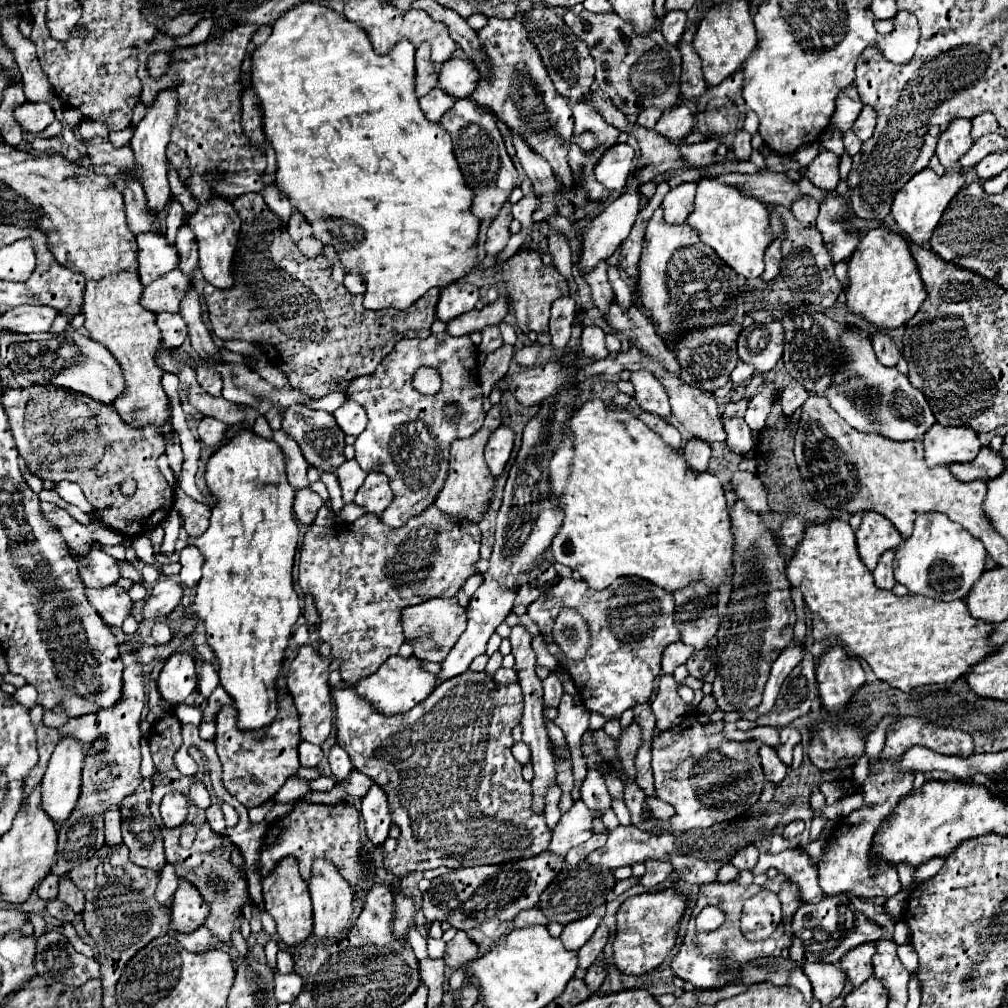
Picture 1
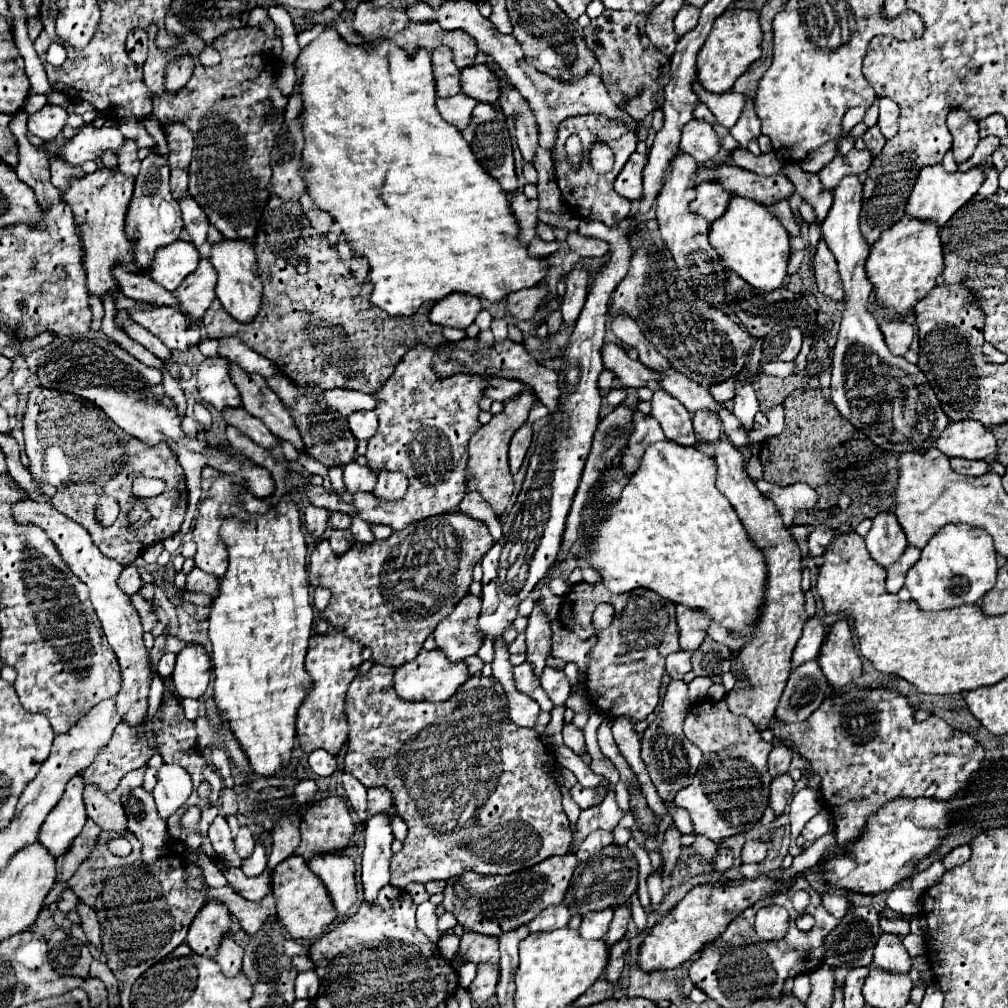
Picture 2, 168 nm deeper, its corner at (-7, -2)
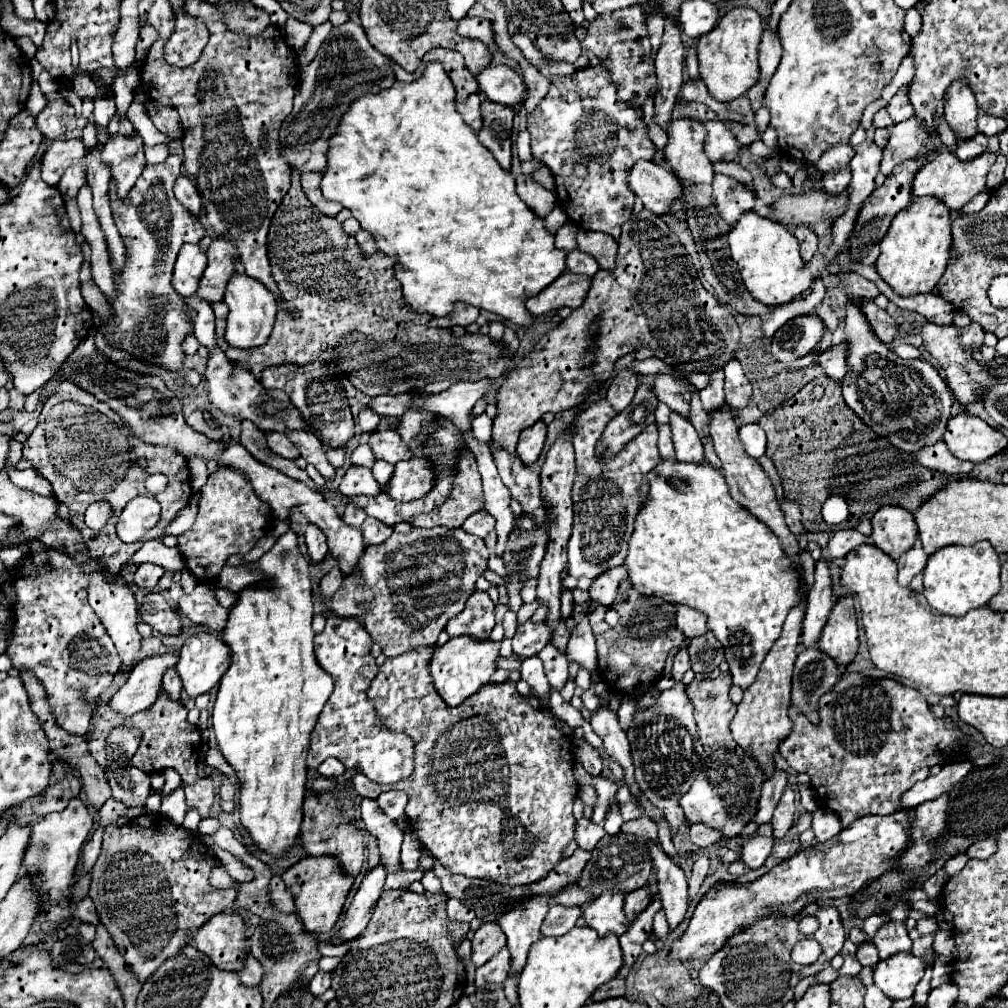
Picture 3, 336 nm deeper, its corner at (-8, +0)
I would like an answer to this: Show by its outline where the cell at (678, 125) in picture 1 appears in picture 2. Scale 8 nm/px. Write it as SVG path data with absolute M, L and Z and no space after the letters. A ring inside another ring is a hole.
M692 119L682 129L680 149L692 155L700 165L704 165L710 157L714 157L718 153L718 147L720 147L720 141L710 123L702 119Z

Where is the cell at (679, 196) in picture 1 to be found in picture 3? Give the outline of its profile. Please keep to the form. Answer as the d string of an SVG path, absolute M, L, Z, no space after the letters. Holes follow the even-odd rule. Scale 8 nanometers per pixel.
M719 173L715 175L713 201L729 225L735 225L735 221L739 221L745 211L751 211L755 199L757 199L755 191L749 189L747 185Z

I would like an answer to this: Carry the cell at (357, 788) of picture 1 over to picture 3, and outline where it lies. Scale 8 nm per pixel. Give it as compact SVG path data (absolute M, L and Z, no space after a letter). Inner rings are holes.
M387 791L387 793L379 795L377 803L385 815L389 815L391 819L401 819L405 815L407 795L403 791Z

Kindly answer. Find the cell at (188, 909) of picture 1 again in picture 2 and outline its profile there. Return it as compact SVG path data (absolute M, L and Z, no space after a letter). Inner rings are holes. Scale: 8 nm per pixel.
M210 899L202 905L194 921L190 923L186 943L194 953L214 957L214 949L218 947L218 941L232 929L232 917L226 905L222 905L216 899Z

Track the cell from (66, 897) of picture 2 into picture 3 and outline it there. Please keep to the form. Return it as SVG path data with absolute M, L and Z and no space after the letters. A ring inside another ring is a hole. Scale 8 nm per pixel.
M85 897L83 901L77 903L75 907L75 919L79 919L81 923L91 923L91 925L99 925L99 915L95 911L95 905L89 897Z

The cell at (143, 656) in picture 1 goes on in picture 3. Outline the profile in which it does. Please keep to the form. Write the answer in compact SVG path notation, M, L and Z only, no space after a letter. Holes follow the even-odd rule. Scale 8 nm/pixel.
M167 669L165 677L163 677L163 689L167 691L167 695L173 699L173 701L179 701L181 699L181 689L183 689L183 683L177 675L175 669Z

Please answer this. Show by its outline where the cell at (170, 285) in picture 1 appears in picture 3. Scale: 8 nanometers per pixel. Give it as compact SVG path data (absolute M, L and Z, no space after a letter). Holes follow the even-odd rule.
M215 239L207 251L209 257L209 265L203 273L203 279L199 283L199 291L197 297L215 303L215 301L223 301L225 295L225 287L231 279L231 275L235 273L235 263L233 263L233 253L237 253L235 245L229 239Z

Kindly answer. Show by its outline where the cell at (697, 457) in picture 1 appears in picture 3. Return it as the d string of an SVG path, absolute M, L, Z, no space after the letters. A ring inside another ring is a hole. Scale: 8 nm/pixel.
M717 371L711 375L711 381L709 385L699 391L699 397L703 401L703 407L707 411L713 411L713 409L719 409L723 403L725 403L725 391L723 391L723 371Z

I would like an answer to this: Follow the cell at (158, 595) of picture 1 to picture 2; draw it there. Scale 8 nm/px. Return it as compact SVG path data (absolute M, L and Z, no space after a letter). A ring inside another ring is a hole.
M192 569L186 577L186 593L202 593L202 595L214 595L218 589L218 577L204 573L200 569Z

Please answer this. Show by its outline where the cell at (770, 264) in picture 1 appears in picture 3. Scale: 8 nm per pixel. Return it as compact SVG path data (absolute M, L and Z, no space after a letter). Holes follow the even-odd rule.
M797 227L795 233L793 233L799 241L799 247L801 247L801 255L803 255L803 261L809 263L813 253L817 251L817 235L809 229L809 227Z

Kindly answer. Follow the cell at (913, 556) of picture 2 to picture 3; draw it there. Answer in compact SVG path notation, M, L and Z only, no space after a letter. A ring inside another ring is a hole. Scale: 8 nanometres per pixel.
M919 539L915 541L915 545L907 553L903 553L897 559L897 563L899 563L899 583L901 585L909 585L911 579L917 573L921 573L923 567L925 567L925 563L927 563L927 555L925 555Z

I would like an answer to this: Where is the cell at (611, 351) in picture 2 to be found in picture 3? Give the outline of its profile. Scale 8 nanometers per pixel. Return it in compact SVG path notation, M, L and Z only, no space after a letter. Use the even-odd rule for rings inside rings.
M657 375L653 387L659 401L663 401L671 411L679 411L681 417L689 419L689 401L697 391L691 383L685 383L673 375Z

